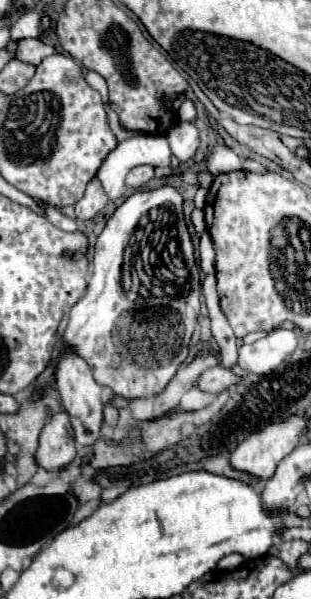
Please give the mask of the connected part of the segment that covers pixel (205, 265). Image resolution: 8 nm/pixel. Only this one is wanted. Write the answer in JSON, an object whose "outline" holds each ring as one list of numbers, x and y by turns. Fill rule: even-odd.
{"outline":[[207,231,201,235,199,263,201,263,201,269,205,273,215,273,215,249,213,249,213,241,211,241,211,237,209,237]]}

